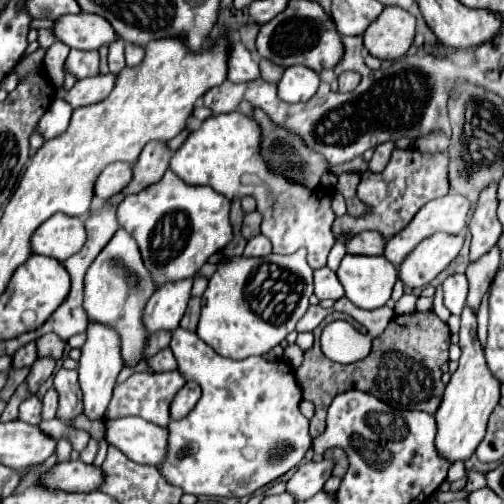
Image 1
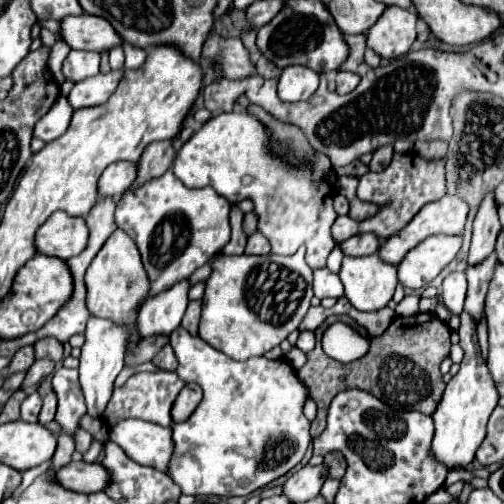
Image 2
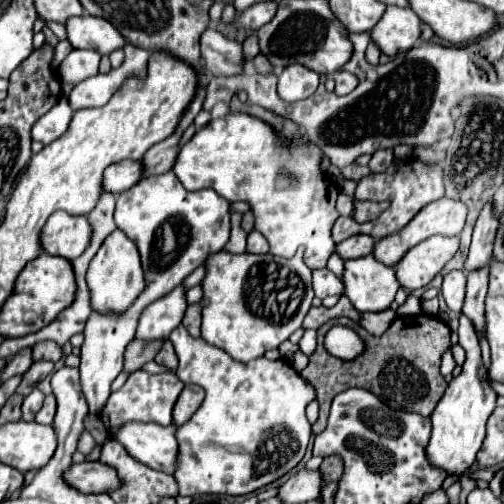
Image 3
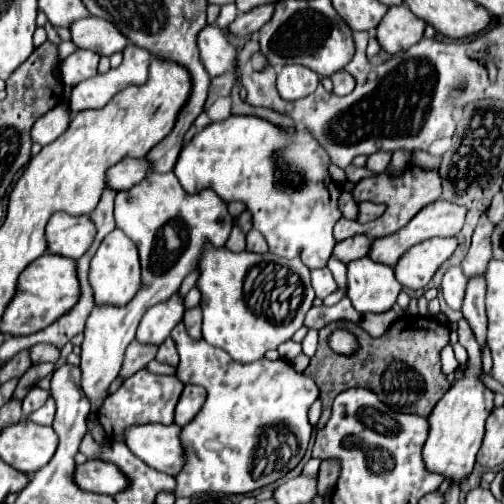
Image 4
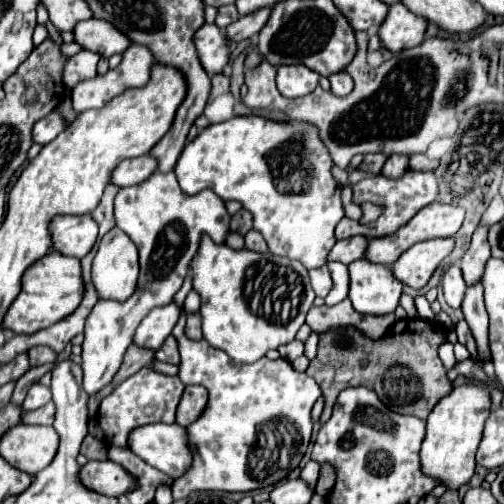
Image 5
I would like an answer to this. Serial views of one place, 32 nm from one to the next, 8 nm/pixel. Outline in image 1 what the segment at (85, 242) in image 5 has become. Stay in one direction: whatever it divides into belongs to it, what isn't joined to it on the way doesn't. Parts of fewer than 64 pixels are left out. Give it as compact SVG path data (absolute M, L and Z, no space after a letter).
M54 214L32 234L30 246L32 254L50 256L64 262L68 256L76 254L86 240L86 228L80 218L66 214Z

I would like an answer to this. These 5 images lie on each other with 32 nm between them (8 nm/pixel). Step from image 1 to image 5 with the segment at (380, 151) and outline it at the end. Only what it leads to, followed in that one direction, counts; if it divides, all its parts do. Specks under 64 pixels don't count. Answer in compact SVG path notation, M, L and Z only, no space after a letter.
M368 154L366 158L364 158L364 162L362 162L362 170L366 170L366 172L370 172L370 174L380 174L382 172L382 166L384 166L384 162L388 160L388 156L384 156L384 154Z

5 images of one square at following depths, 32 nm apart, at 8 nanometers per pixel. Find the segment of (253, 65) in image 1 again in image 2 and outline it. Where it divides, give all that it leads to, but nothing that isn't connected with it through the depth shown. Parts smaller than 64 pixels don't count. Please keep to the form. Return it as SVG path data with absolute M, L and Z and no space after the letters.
M210 34L204 42L202 54L206 58L216 58L222 62L228 80L244 80L256 74L256 64L250 60L248 50L240 40L224 40L218 34Z

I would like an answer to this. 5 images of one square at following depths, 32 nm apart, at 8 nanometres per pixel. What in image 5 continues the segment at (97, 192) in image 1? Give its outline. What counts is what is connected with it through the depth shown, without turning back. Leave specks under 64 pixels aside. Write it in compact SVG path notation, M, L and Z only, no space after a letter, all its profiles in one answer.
M140 156L140 158L128 158L122 160L110 176L110 184L120 186L120 188L128 188L128 186L136 186L140 182L144 182L152 172L156 172L156 160L152 160L152 156Z

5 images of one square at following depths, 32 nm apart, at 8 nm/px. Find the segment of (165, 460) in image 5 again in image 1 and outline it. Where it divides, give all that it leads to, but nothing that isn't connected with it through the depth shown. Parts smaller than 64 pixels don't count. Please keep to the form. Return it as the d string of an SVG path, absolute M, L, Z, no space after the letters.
M136 416L106 420L106 442L120 448L130 460L160 466L164 448L168 446L166 428L156 428Z

